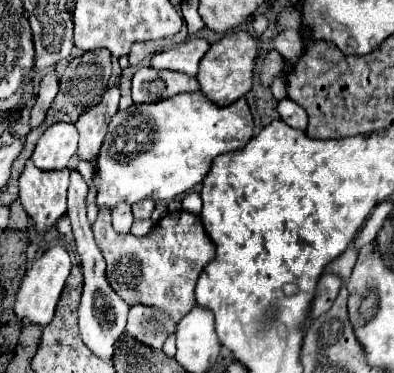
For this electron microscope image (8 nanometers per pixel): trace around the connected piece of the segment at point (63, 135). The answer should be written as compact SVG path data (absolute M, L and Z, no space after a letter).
M56 123L44 131L32 153L36 167L44 171L64 169L78 149L78 129L74 123Z

